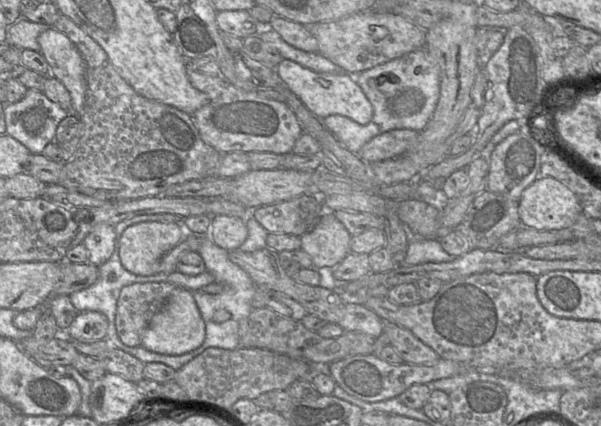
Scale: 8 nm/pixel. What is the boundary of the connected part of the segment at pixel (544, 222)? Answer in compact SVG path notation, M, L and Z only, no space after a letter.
M538 177L523 191L518 203L521 224L538 231L568 228L582 213L576 195L551 177Z

